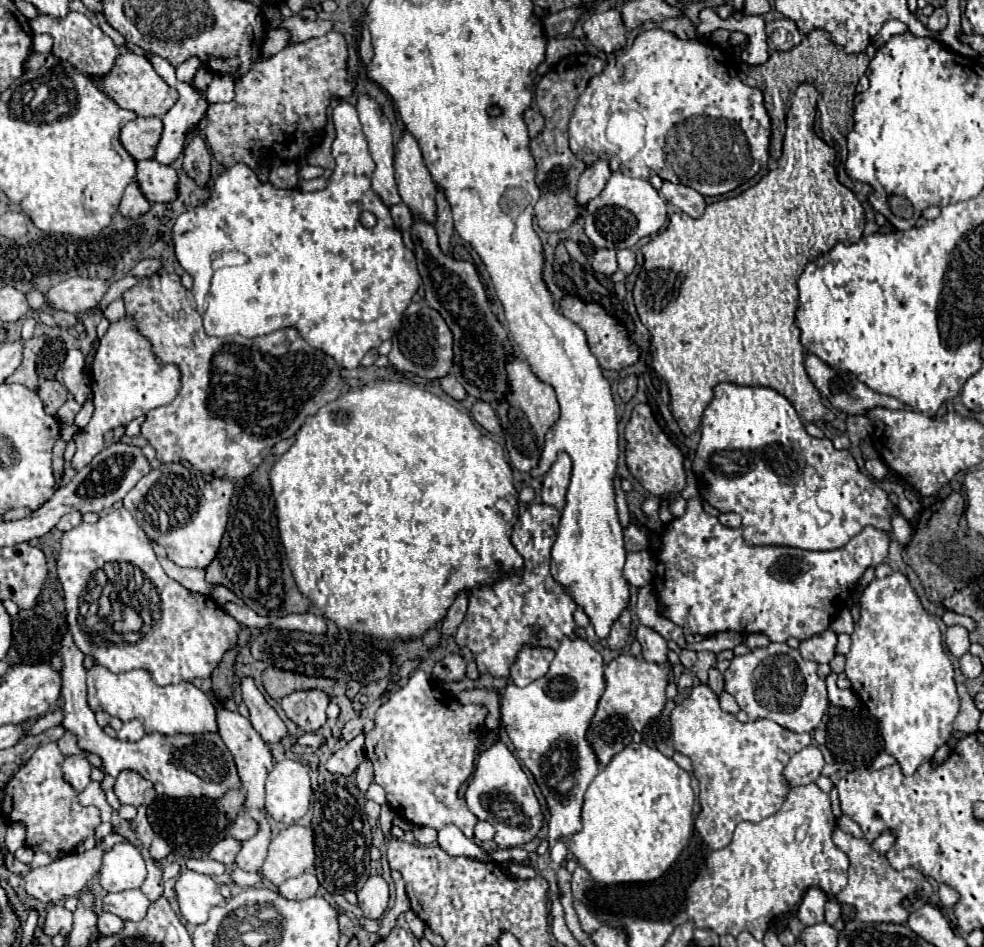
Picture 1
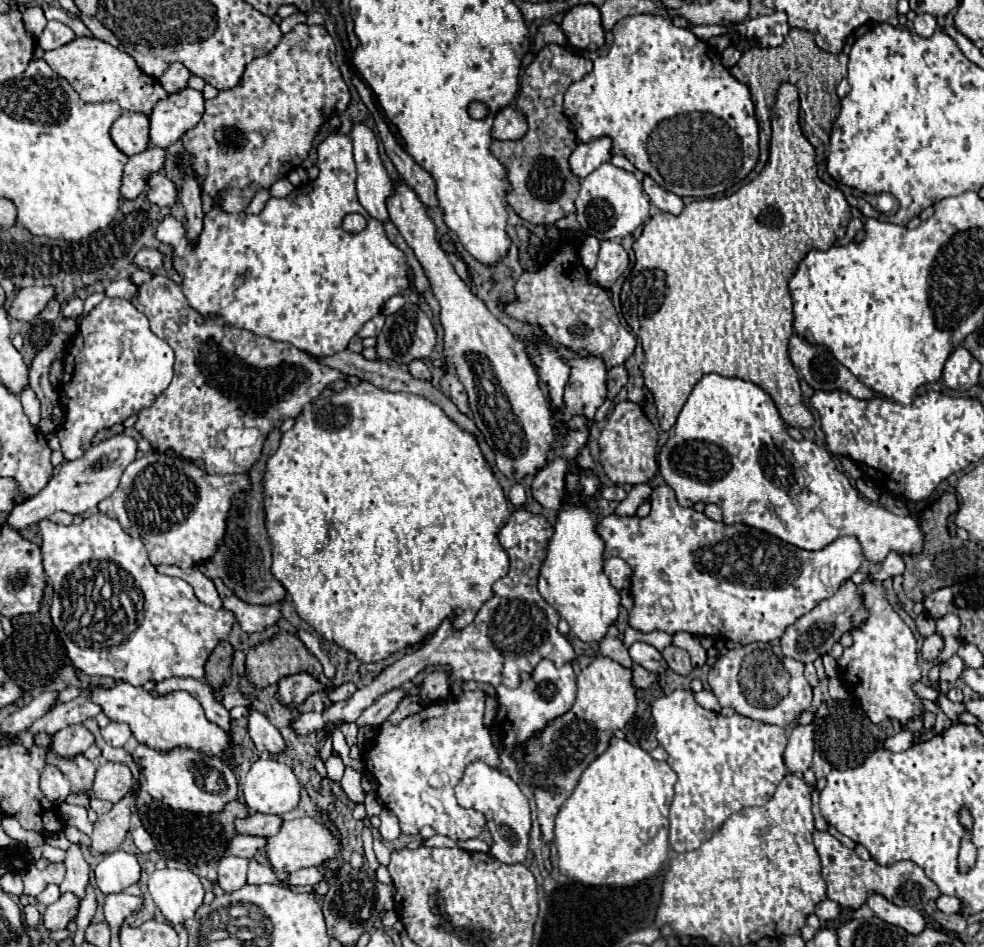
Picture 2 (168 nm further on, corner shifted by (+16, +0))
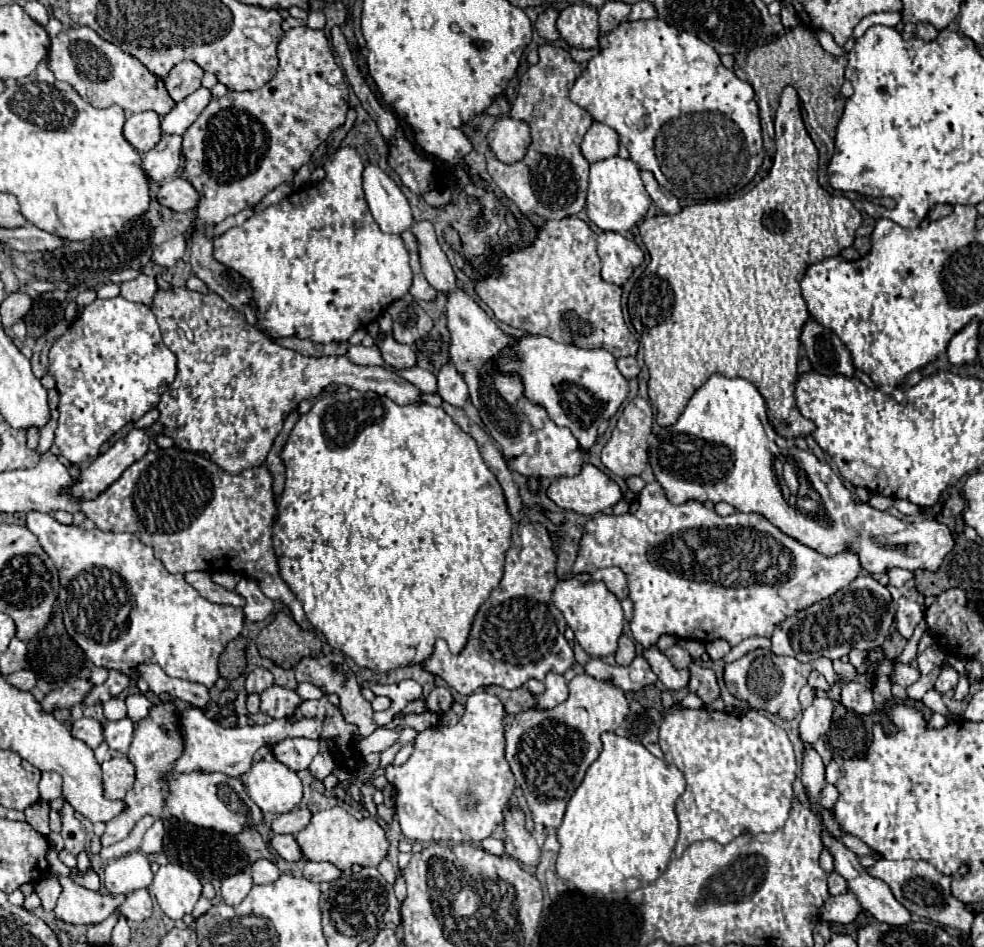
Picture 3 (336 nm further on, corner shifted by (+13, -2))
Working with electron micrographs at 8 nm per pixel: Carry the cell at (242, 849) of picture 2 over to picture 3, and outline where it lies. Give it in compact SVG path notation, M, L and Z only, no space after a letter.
M273 836L271 838L271 848L275 850L277 856L281 856L287 862L301 860L299 846L295 846L295 838L293 836Z

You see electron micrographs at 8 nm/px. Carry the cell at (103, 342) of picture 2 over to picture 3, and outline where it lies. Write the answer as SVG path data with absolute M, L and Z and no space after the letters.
M117 296L111 300L95 300L81 310L77 320L49 352L49 374L57 380L59 392L59 426L55 430L55 444L69 462L87 464L99 456L101 444L111 434L129 422L137 422L145 412L159 404L161 394L175 380L177 356L163 344L151 308Z

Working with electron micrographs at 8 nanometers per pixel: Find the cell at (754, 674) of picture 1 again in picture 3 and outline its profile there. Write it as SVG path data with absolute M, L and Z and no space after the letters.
M757 648L747 652L743 658L725 664L725 684L727 690L749 702L753 710L765 710L781 720L793 720L801 712L799 690L807 684L807 676L811 672L811 664L801 664L791 656L777 656L767 648Z

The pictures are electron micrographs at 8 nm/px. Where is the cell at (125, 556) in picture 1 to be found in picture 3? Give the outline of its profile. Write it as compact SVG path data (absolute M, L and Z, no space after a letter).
M29 512L25 526L39 538L39 544L49 554L59 570L59 606L67 634L79 644L85 658L97 668L117 670L133 680L139 678L137 666L159 664L171 678L205 684L213 688L217 674L217 660L225 644L241 634L243 610L235 606L221 606L207 602L189 586L183 574L169 574L163 564L153 556L153 548L145 546L135 534L103 532L99 528L83 530L79 526L65 526L53 516L43 512Z

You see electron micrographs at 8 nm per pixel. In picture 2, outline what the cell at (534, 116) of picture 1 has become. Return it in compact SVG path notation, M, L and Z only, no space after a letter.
M506 106L502 108L492 126L492 138L494 140L520 140L528 130L528 122L522 112Z

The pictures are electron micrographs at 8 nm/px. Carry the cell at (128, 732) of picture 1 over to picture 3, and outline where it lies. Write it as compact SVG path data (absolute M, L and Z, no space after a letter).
M123 718L123 720L117 720L117 722L107 722L105 742L109 744L111 750L127 754L131 740L133 740L133 722L129 718Z

